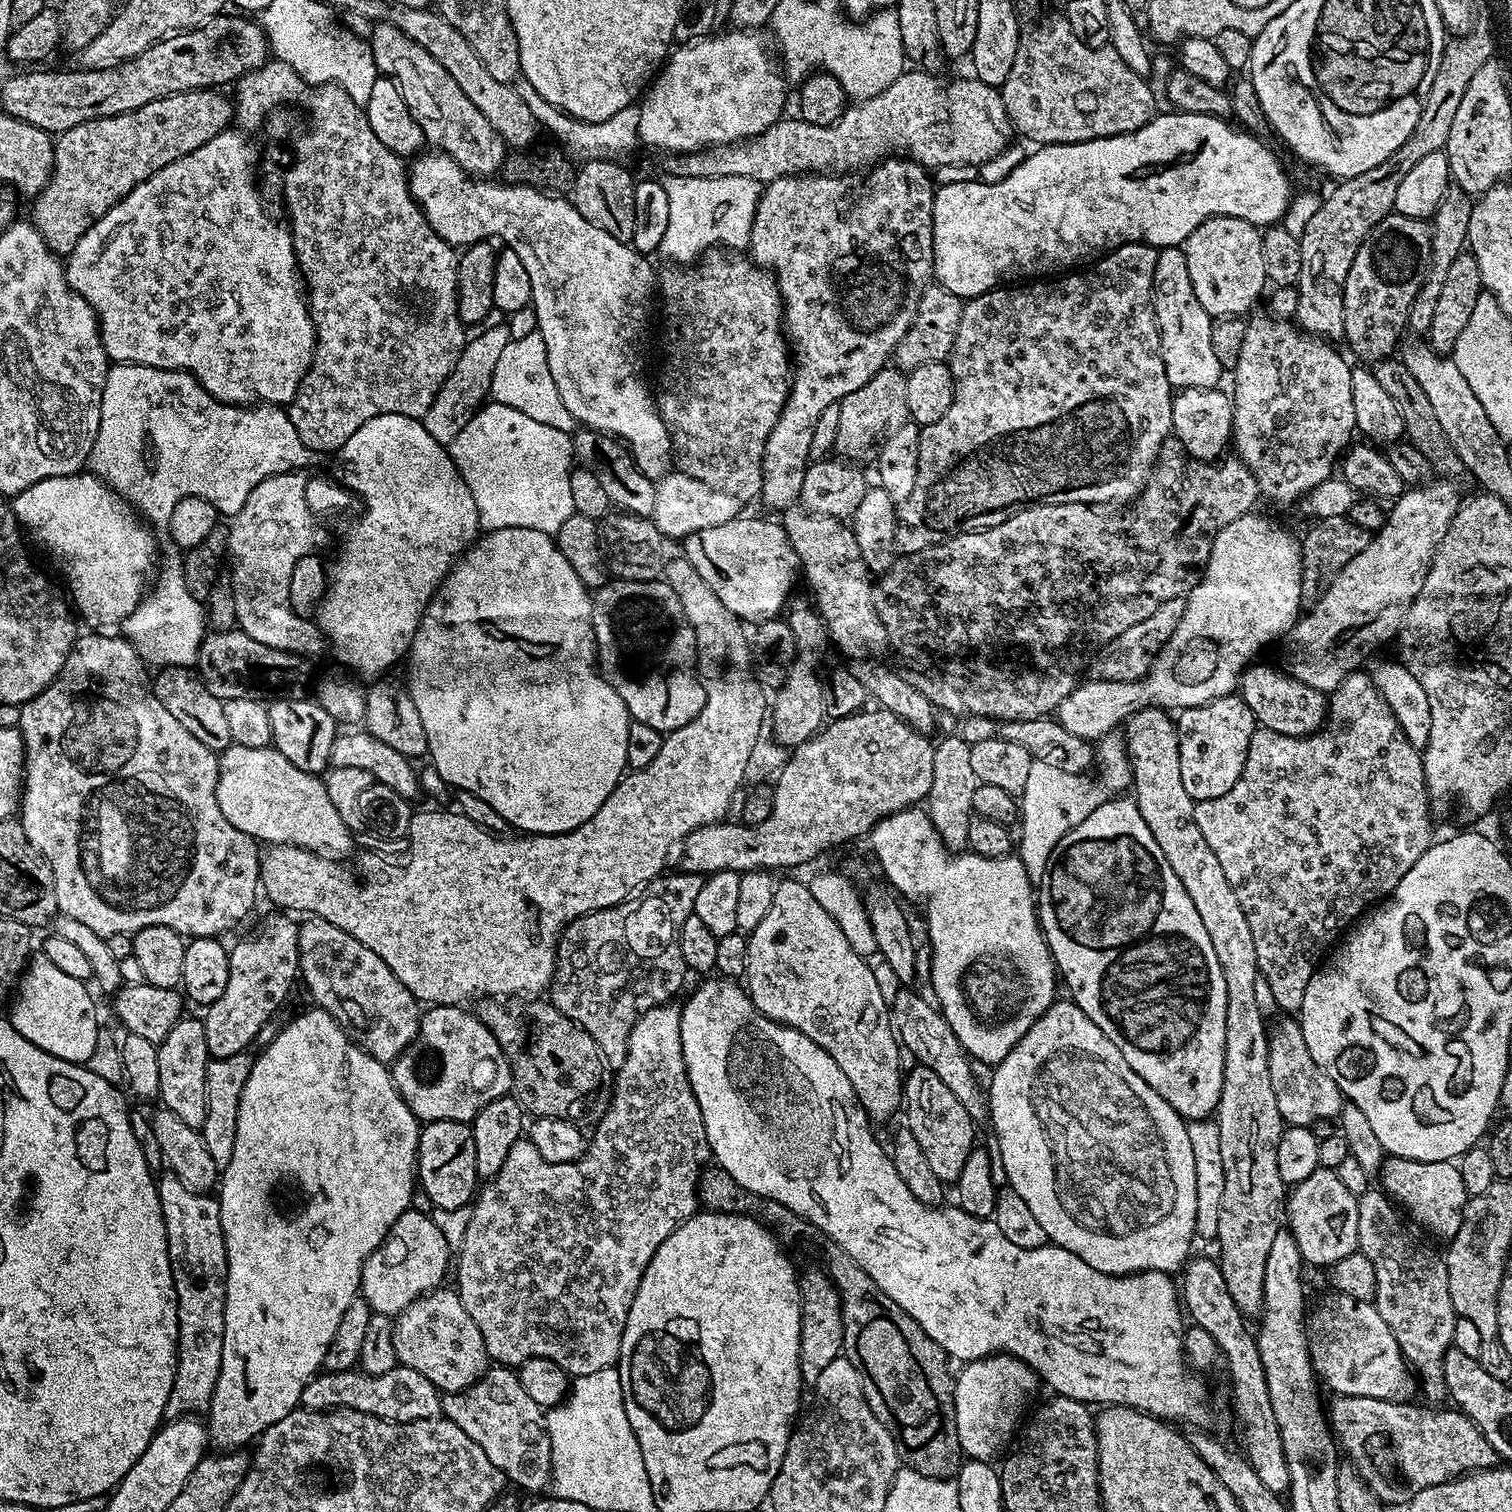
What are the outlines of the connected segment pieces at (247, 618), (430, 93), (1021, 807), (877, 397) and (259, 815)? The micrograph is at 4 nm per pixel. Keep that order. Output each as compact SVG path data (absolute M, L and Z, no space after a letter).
M303 471L274 472L266 482L258 482L258 486L250 490L250 498L246 498L242 510L231 517L227 529L239 631L271 648L313 658L326 648L326 637L315 619L294 611L290 602L294 566L298 566L304 556L323 553L328 544L327 530L306 502L308 479Z
M376 22L371 27L370 47L377 73L398 85L406 106L414 114L418 126L422 126L425 141L432 144L435 151L458 162L460 169L469 176L495 177L504 167L506 145L498 130L486 122L486 114L482 114L482 110L462 94L462 86L458 86L458 82L454 82L439 63L434 62L418 42L406 38L396 24Z
M1109 734L1099 741L1098 768L1099 764L1100 781L1092 784L1091 775L1066 774L1060 768L1050 766L1045 760L1033 760L1030 775L1026 777L1026 794L1018 800L1018 822L1022 826L1018 855L1032 881L1039 882L1042 878L1054 846L1062 842L1067 832L1074 830L1074 826L1078 826L1078 822L1082 822L1082 818L1086 818L1095 805L1123 793L1120 791L1129 787L1128 750L1119 735Z
M895 366L881 368L866 386L858 386L854 394L846 394L840 400L838 410L838 438L834 449L837 457L849 462L860 460L875 461L876 456L886 446L890 434L895 434L898 426L909 423L908 407L906 406L907 375Z
M231 743L218 759L218 806L238 830L257 842L269 840L267 843L275 846L283 841L320 856L344 858L351 850L353 829L339 816L319 775L298 770L275 746L251 748Z

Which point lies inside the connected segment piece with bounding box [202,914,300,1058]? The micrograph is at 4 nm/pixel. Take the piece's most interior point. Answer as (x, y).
(263, 967)

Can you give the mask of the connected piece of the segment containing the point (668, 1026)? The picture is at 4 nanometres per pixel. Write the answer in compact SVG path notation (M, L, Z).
M676 1002L660 1004L651 1008L638 1018L634 1030L630 1030L626 1062L615 1069L612 1084L612 1101L606 1114L591 1129L590 1139L584 1149L584 1155L575 1162L546 1162L538 1154L538 1146L527 1138L521 1138L510 1146L510 1154L506 1154L506 1162L502 1162L502 1170L487 1181L488 1184L479 1189L474 1203L471 1205L470 1222L463 1234L463 1240L458 1249L460 1265L455 1265L455 1291L460 1294L462 1306L466 1306L466 1314L474 1318L478 1330L482 1330L482 1338L486 1342L489 1357L500 1366L519 1366L530 1358L546 1358L558 1366L562 1366L569 1377L575 1378L613 1366L619 1361L622 1334L626 1330L626 1318L630 1314L630 1306L634 1302L634 1294L638 1294L638 1286L642 1282L642 1274L654 1258L658 1246L670 1238L674 1229L683 1222L695 1216L698 1211L698 1189L700 1173L709 1163L708 1139L706 1126L702 1122L702 1110L688 1085L688 1075L684 1069L684 1055L680 1041L680 1009Z

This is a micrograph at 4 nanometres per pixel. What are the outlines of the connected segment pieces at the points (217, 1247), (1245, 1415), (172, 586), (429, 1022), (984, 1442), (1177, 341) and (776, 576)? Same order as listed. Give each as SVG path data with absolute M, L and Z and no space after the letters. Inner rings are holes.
M170 1171L156 1185L166 1222L170 1270L178 1302L180 1339L176 1341L176 1373L170 1398L166 1398L165 1417L179 1418L203 1413L212 1405L212 1395L222 1366L224 1311L228 1255L220 1221L220 1201L208 1194L191 1192Z
M1196 1255L1191 1257L1180 1274L1181 1301L1191 1323L1209 1331L1228 1364L1232 1386L1232 1406L1242 1428L1242 1450L1254 1466L1258 1478L1280 1495L1289 1488L1289 1467L1286 1464L1282 1438L1275 1421L1273 1406L1267 1392L1267 1381L1257 1348L1255 1335L1248 1332L1246 1318L1234 1305L1219 1261Z
M170 557L168 565L162 568L159 569L160 581L157 582L156 589L154 584L150 595L141 600L140 607L128 617L126 636L136 648L136 653L144 659L145 665L156 664L157 669L195 669L196 663L199 665L202 660L206 635L206 608L188 589L181 557Z
M460 1006L429 1007L421 1015L416 1037L391 1065L392 1081L421 1122L471 1122L490 1102L509 1095L512 1071L507 1058L479 1015L464 1010Z
M1008 1353L972 1360L961 1368L962 1372L958 1372L953 1381L955 1425L961 1453L969 1459L991 1463L1013 1441L1020 1426L1018 1420L1029 1411L1028 1406L1040 1387L1040 1379L1028 1364Z
M1183 247L1157 251L1152 295L1156 305L1156 322L1160 326L1162 362L1166 366L1166 378L1173 389L1217 387L1221 383L1222 369L1214 354L1214 342L1210 342L1214 320L1194 294L1194 286L1186 270Z
M741 514L730 522L722 522L722 526L710 526L710 530L698 530L690 534L683 541L682 547L683 555L690 566L702 574L706 586L710 586L710 590L722 598L722 604L748 626L775 620L785 611L789 603L788 595L796 584L796 574L798 578L801 571L800 560L787 538L783 523L776 521L775 524L772 520L759 520L758 517L747 514Z

